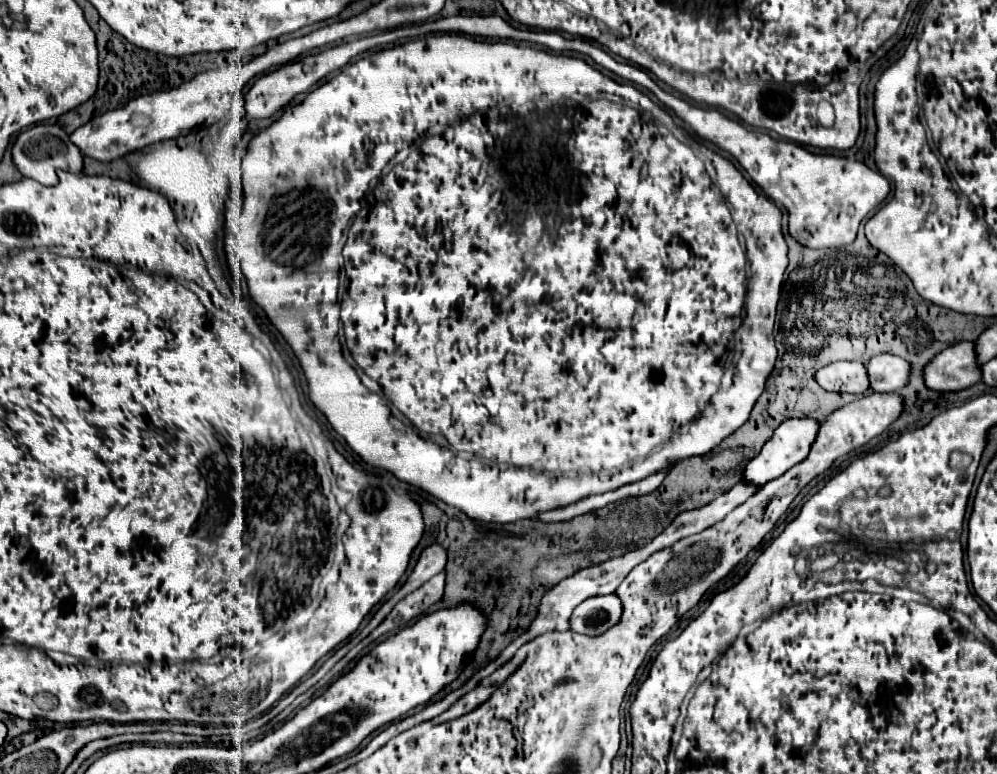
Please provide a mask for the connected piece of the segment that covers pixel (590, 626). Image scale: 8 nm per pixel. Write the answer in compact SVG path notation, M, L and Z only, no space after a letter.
M615 593L585 599L571 615L571 631L585 635L601 635L617 625L623 615L623 603Z

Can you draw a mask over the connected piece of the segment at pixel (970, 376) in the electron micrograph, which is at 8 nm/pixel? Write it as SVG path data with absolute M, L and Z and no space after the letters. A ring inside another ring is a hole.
M961 341L957 345L951 345L943 353L939 353L927 367L925 367L925 383L933 391L961 391L981 381L981 365L977 363L975 343L973 341Z

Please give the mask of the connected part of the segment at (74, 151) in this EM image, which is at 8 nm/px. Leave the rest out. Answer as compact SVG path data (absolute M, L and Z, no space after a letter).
M35 125L19 133L13 145L13 161L23 177L31 177L43 185L57 185L57 169L65 169L71 173L83 171L83 155L79 147L75 147L75 143L59 125Z

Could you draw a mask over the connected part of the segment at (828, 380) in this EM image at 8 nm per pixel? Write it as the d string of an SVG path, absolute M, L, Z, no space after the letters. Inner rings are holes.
M837 361L815 373L817 383L827 391L837 393L867 393L867 367L857 361Z

